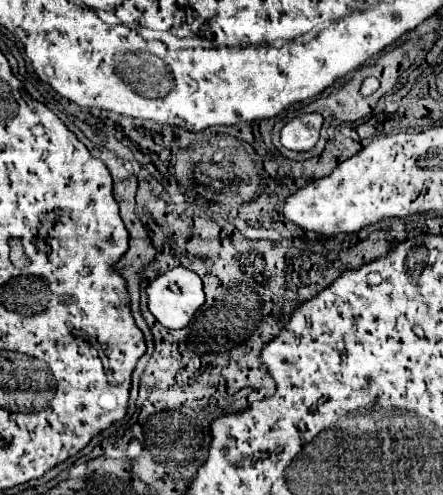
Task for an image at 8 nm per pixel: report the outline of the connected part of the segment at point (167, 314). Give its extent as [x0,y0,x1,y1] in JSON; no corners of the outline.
[146,266,204,328]

